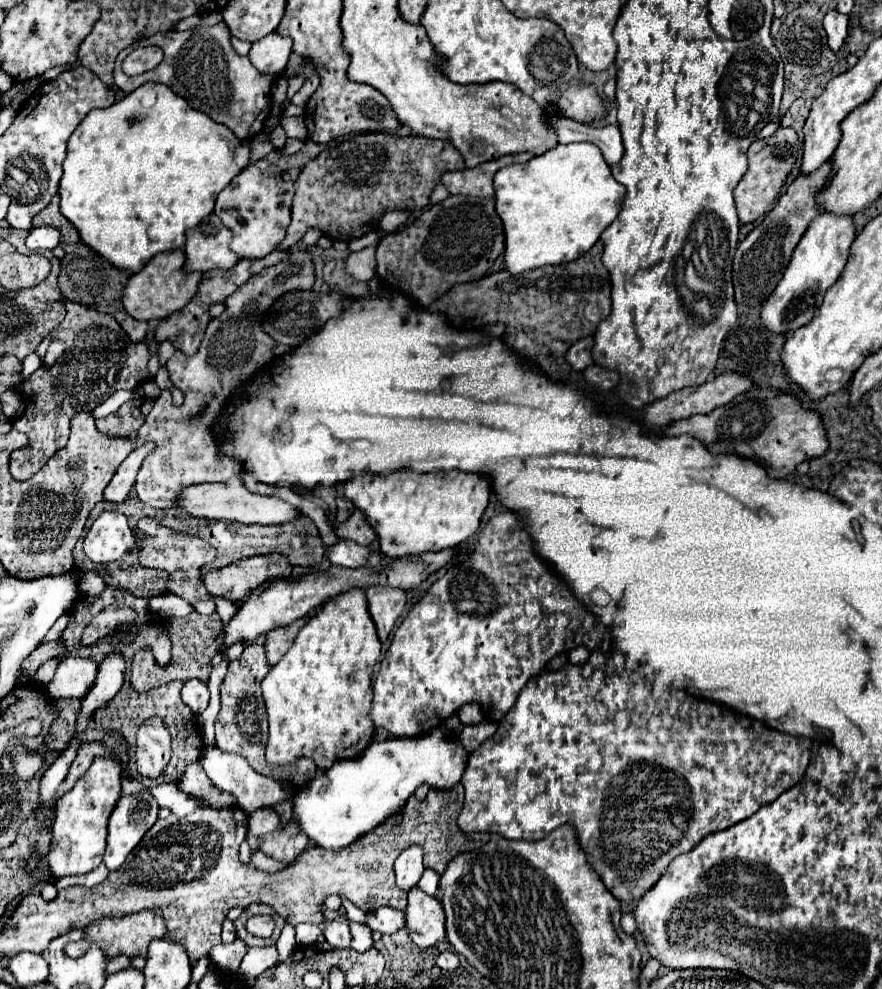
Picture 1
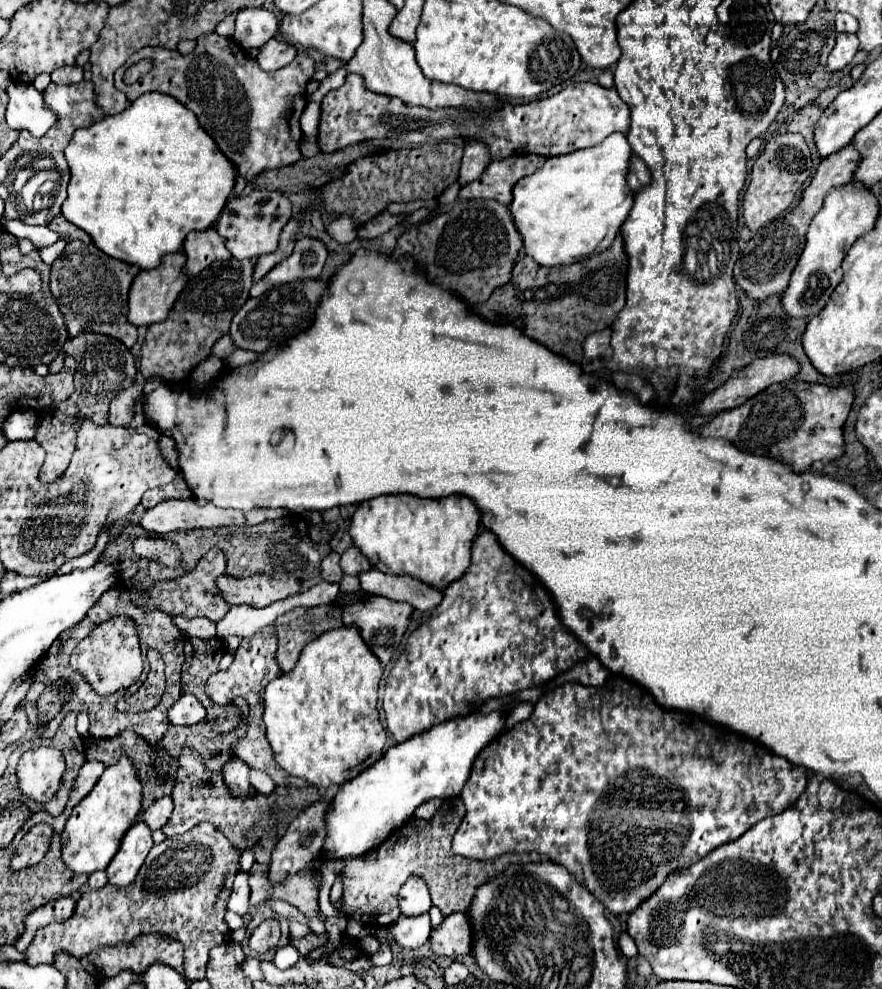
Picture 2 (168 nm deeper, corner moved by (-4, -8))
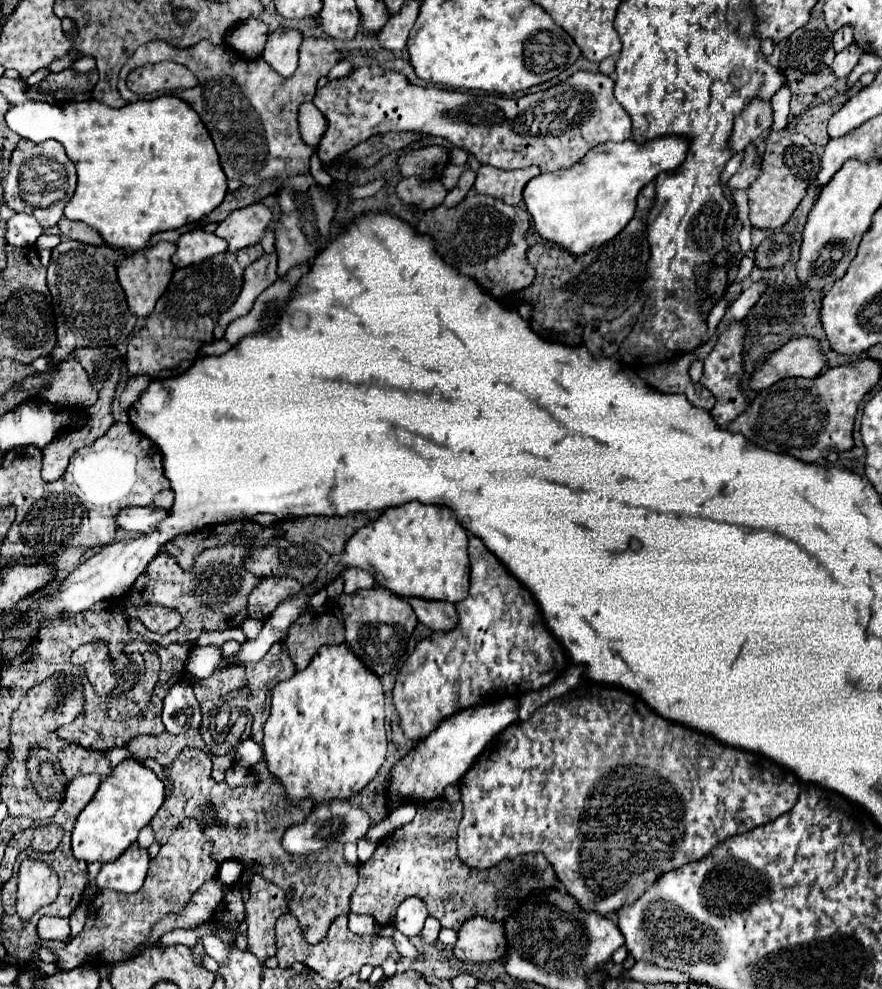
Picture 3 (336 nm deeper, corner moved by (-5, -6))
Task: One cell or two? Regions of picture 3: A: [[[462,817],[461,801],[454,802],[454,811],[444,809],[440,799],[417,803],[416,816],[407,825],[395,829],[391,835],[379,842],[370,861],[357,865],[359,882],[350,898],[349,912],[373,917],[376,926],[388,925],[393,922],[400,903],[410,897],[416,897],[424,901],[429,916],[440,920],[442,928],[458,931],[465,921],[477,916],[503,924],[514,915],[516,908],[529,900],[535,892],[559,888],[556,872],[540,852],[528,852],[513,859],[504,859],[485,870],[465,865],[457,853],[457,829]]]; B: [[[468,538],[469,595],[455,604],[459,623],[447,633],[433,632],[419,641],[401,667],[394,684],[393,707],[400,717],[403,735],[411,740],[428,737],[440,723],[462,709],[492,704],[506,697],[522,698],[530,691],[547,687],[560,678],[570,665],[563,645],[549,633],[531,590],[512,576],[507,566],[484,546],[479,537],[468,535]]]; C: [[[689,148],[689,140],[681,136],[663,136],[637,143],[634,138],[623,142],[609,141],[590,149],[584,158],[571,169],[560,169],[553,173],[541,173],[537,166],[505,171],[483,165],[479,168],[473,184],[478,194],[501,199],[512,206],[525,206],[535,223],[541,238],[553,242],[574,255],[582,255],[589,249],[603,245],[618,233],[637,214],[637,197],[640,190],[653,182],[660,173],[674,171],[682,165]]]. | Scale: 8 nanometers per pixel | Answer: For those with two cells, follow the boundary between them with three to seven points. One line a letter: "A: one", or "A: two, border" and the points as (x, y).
A: one
B: one
C: two, border (541, 173), (534, 176), (523, 188), (522, 204)

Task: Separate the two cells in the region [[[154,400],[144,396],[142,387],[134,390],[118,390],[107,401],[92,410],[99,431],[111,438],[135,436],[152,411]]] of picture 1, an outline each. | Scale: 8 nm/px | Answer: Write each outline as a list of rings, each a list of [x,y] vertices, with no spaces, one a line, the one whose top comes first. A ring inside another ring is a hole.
[[[142,387],[135,388],[134,390],[114,391],[107,401],[92,410],[93,416],[96,419],[108,416],[111,413],[115,413],[123,403],[130,401],[130,399],[142,398],[142,396],[144,396],[144,389]]]
[[[147,396],[130,399],[108,416],[96,419],[96,426],[99,431],[110,435],[111,438],[120,436],[135,436],[143,422],[152,411],[154,400]]]

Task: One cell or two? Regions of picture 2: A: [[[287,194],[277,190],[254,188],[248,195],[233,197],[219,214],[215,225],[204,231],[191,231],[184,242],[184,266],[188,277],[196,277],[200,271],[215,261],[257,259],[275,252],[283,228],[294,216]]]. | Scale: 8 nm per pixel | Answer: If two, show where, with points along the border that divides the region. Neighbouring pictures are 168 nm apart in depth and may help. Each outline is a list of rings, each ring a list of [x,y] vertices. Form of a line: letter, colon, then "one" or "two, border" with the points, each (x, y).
A: two, border (214, 225), (214, 228), (224, 238), (226, 249), (232, 257)

